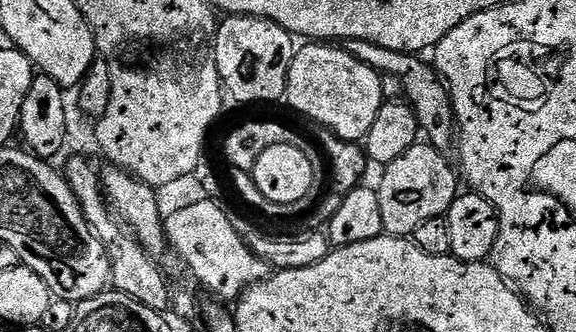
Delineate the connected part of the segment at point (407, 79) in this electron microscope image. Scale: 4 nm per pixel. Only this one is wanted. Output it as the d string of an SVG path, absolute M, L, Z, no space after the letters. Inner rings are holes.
M344 40L343 49L356 56L362 63L368 64L380 74L396 76L402 82L403 93L409 100L418 118L419 129L428 136L427 141L440 151L445 151L453 143L456 132L454 120L454 107L451 104L450 93L445 83L431 64L422 61L419 55L393 52L391 49L382 48L380 45L370 44L362 40Z

